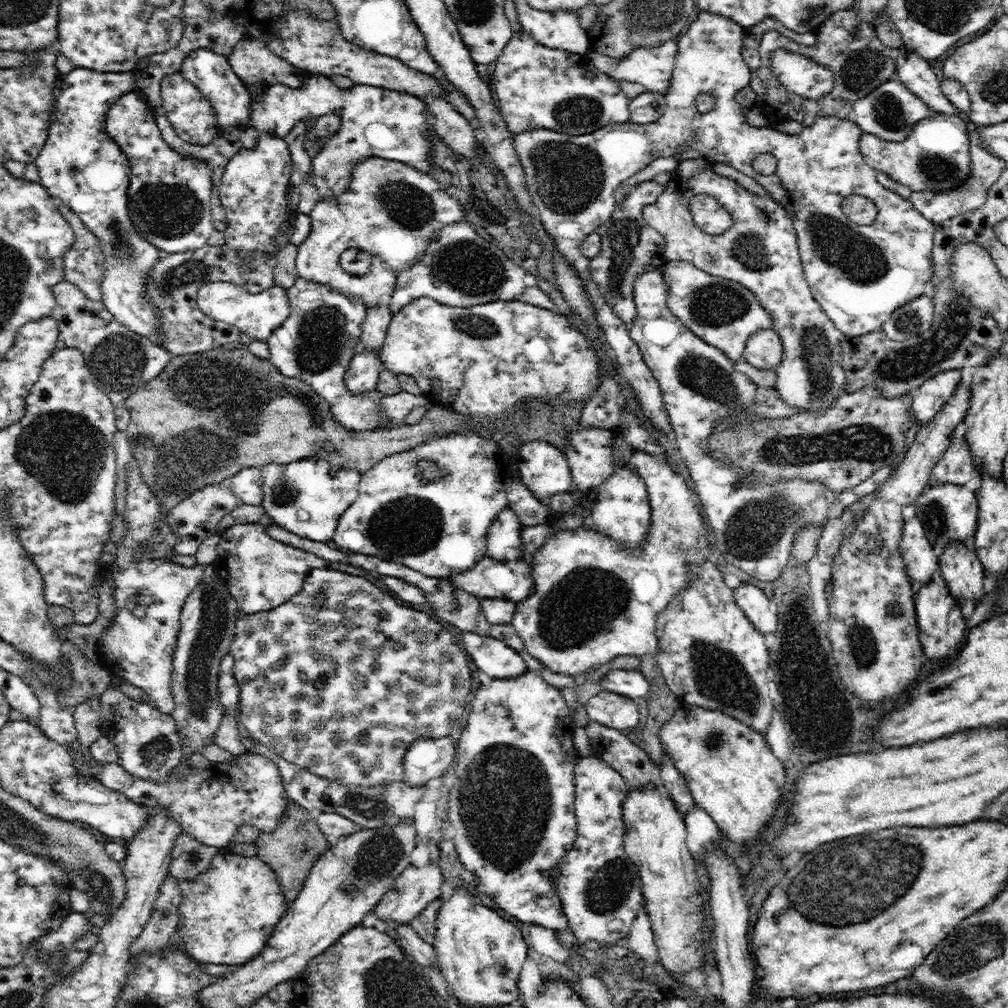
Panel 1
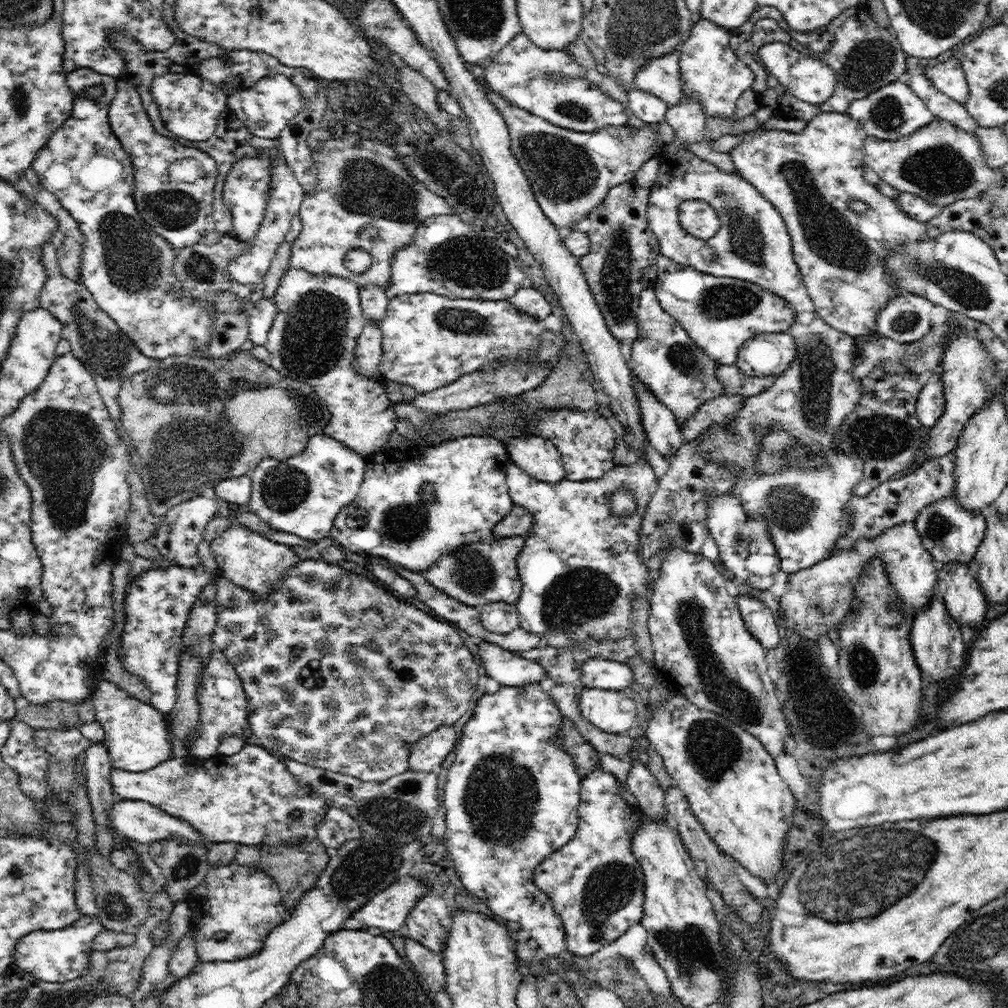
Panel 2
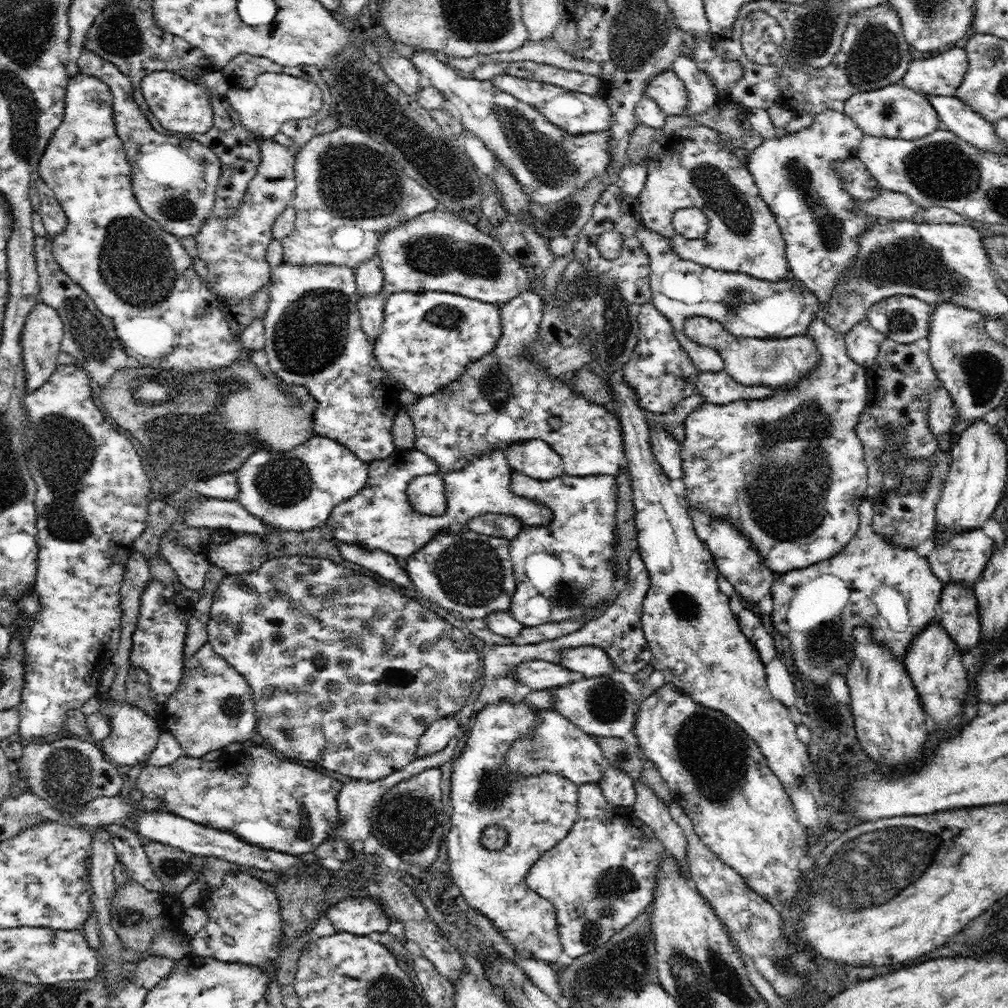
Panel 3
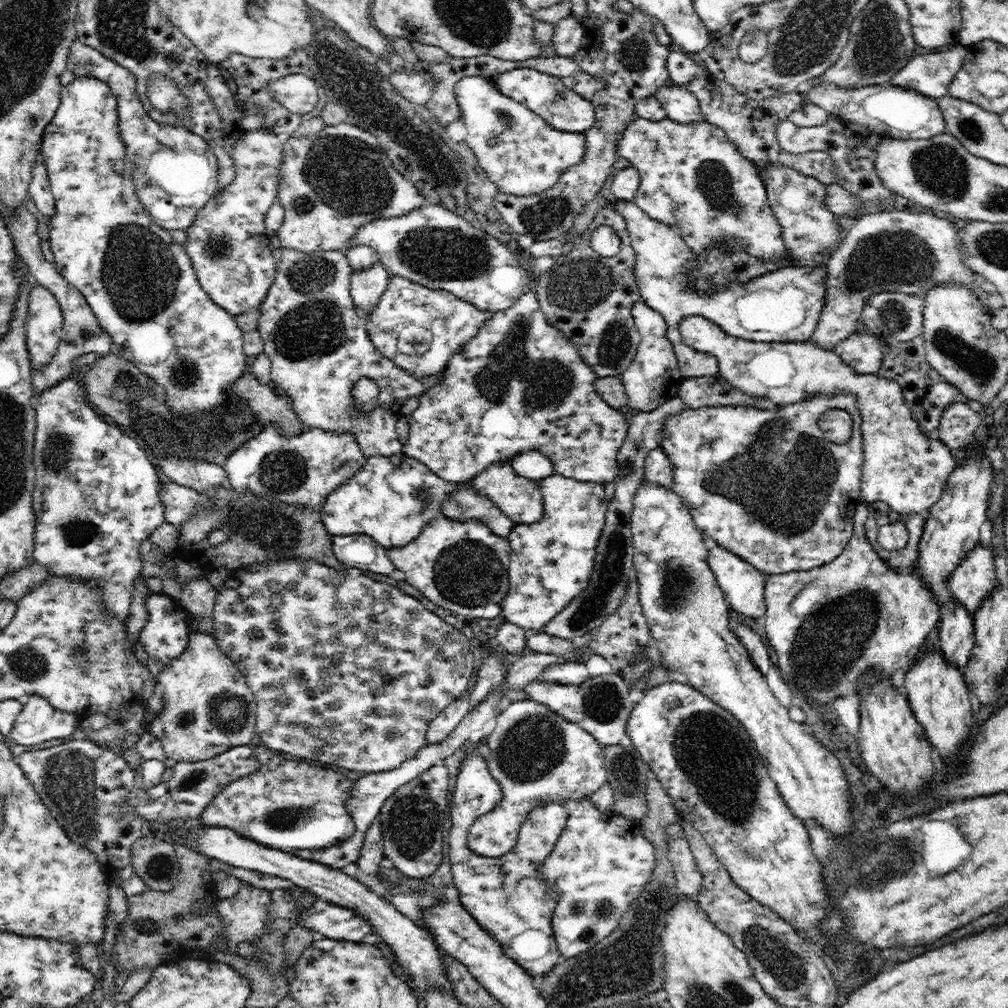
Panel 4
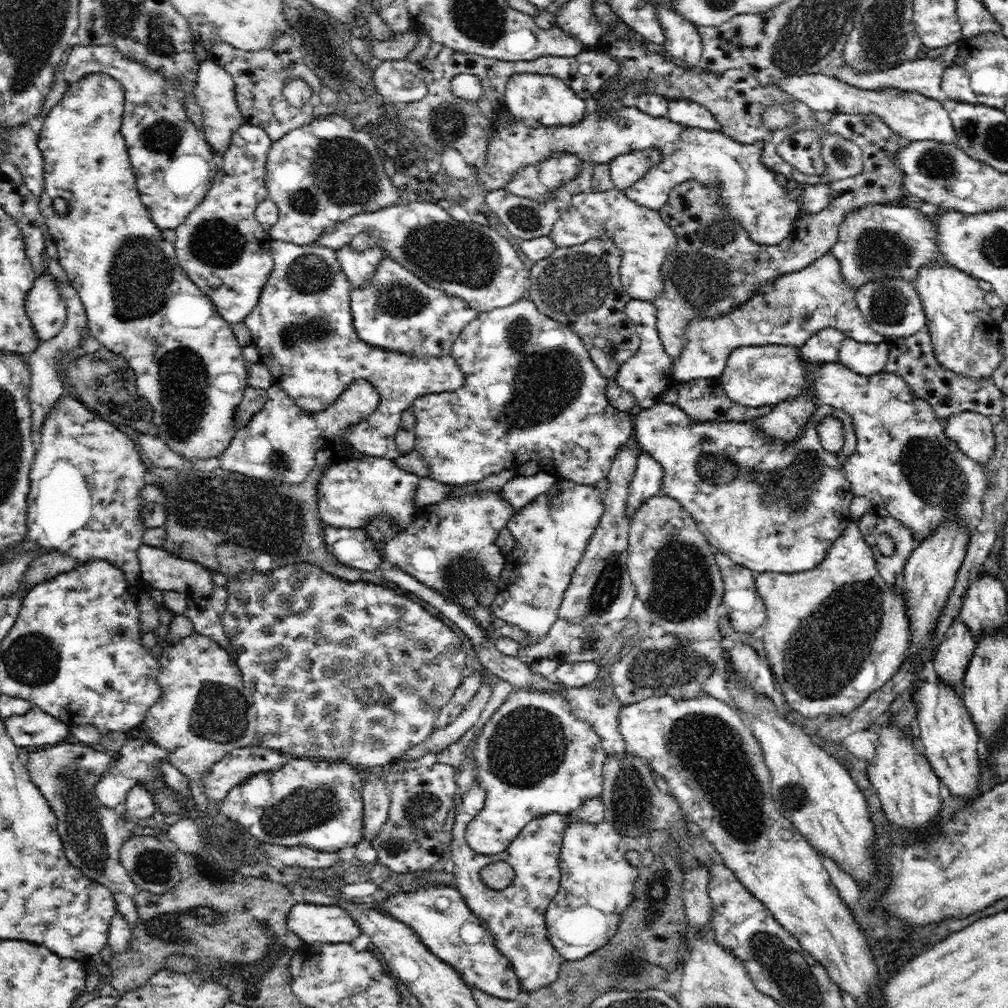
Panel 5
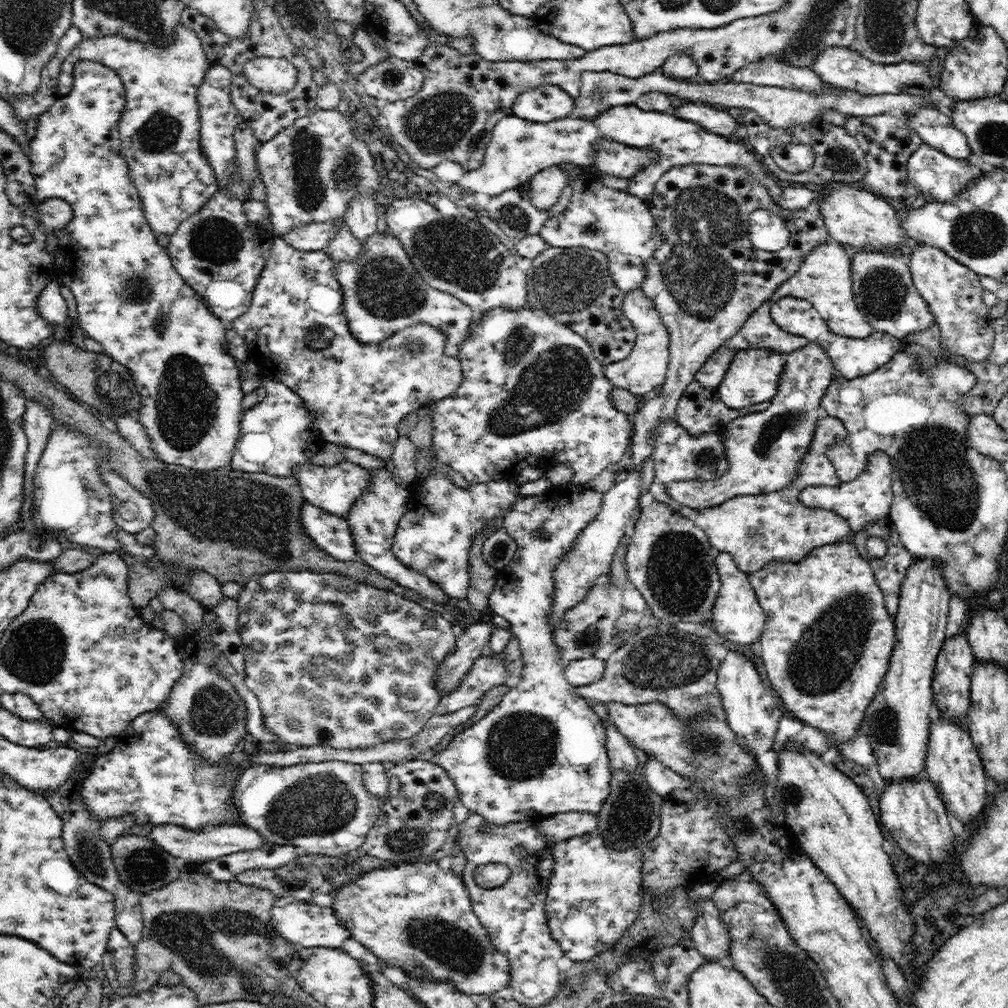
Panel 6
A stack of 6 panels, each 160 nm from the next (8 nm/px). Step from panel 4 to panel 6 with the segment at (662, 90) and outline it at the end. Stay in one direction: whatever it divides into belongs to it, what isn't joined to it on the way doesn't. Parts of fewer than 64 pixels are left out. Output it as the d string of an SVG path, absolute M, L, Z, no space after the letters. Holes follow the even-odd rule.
M686 102L684 105L674 108L678 118L689 120L703 126L708 132L718 133L725 137L733 136L736 126L740 122L739 114L716 109L710 104L698 105L694 102Z

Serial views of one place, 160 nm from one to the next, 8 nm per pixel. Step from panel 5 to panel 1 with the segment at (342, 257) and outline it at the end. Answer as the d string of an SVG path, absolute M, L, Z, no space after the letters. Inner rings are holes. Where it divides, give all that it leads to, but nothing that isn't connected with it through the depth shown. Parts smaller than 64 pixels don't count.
M359 342L355 346L354 356L345 372L345 383L354 395L366 395L377 387L382 368L378 352L367 350Z

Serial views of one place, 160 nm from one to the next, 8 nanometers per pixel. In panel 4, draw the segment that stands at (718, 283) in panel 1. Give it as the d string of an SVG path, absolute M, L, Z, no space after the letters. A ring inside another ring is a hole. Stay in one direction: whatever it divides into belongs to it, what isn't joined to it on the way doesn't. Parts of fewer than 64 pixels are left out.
M616 199L614 207L622 213L626 228L630 235L630 242L636 255L635 276L638 282L641 299L648 307L659 312L667 324L667 338L674 347L674 352L680 367L680 373L684 378L697 376L714 376L719 372L719 362L716 358L708 356L707 353L698 352L695 348L686 346L681 340L680 323L683 317L692 315L702 315L713 323L718 324L719 328L729 336L738 339L752 340L758 342L781 342L788 341L802 342L809 340L815 329L818 327L819 318L824 306L826 306L826 280L828 280L828 268L815 267L808 269L806 267L784 267L758 278L748 280L746 284L728 284L722 287L718 292L712 294L699 294L691 290L689 278L685 276L687 270L693 270L696 266L696 259L692 249L682 238L678 226L670 226L663 222L658 222L650 218L634 201Z

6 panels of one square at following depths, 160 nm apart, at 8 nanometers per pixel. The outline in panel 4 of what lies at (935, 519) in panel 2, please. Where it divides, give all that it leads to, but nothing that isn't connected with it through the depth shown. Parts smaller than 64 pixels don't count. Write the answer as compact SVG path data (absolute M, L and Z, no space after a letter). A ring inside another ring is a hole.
M977 543L948 579L952 597L972 614L998 583L991 543L988 546Z

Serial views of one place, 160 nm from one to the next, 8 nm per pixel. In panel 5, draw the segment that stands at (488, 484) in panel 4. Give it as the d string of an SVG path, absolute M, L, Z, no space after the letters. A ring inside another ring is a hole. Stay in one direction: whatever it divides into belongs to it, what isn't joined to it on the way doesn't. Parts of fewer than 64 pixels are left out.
M540 470L532 476L519 474L511 478L502 488L501 495L511 504L514 513L526 508L536 496L540 496L555 483L556 476Z

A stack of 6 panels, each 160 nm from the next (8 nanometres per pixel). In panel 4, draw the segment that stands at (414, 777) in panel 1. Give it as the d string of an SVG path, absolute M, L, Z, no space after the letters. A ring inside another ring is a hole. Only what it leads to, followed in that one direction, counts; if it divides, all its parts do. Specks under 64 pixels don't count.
M465 691L453 703L444 708L434 720L431 720L426 735L427 743L437 744L442 742L470 711L469 695Z

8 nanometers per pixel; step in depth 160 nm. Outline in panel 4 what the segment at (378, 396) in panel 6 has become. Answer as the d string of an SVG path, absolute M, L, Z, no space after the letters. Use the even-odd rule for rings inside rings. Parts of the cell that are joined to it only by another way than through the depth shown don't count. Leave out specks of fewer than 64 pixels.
M281 246L273 251L273 259L276 262L275 280L266 298L259 305L257 330L262 336L263 352L270 357L271 381L278 383L281 390L290 396L293 410L302 421L302 428L351 432L367 459L370 456L392 456L402 453L403 444L395 429L397 420L402 415L402 407L407 399L424 396L427 390L439 385L445 375L445 370L434 376L416 378L413 374L396 366L393 360L386 358L373 345L350 293L350 278L353 269L349 266L344 252L339 250L298 252ZM363 377L372 379L379 386L380 404L369 414L359 416L355 412L352 388Z

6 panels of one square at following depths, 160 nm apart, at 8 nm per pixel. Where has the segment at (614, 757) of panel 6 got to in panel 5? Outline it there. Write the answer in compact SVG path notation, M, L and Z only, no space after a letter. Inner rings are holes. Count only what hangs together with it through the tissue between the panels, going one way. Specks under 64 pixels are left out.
M605 676L596 680L593 684L586 685L585 687L565 687L565 699L570 705L570 710L580 720L589 722L594 730L600 736L602 742L601 746L604 748L608 757L624 756L625 751L625 740L622 733L618 730L618 714L622 710L624 705L620 699L614 693L614 687L610 685L610 682Z

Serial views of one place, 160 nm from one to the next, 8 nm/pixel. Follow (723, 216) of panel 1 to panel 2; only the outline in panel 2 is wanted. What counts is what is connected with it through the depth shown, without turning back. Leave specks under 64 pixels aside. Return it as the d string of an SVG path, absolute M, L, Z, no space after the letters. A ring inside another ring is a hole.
M702 199L685 200L678 208L680 225L689 236L708 241L720 228L718 213L710 203Z

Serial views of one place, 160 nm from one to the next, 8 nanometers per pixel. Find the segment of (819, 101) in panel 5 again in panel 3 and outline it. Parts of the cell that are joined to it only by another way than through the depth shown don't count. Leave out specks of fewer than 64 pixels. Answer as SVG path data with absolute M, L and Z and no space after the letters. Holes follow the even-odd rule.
M901 83L886 85L884 88L858 92L844 101L842 113L848 115L862 129L864 135L893 139L914 140L930 134L941 127L935 108L922 91L915 91Z

